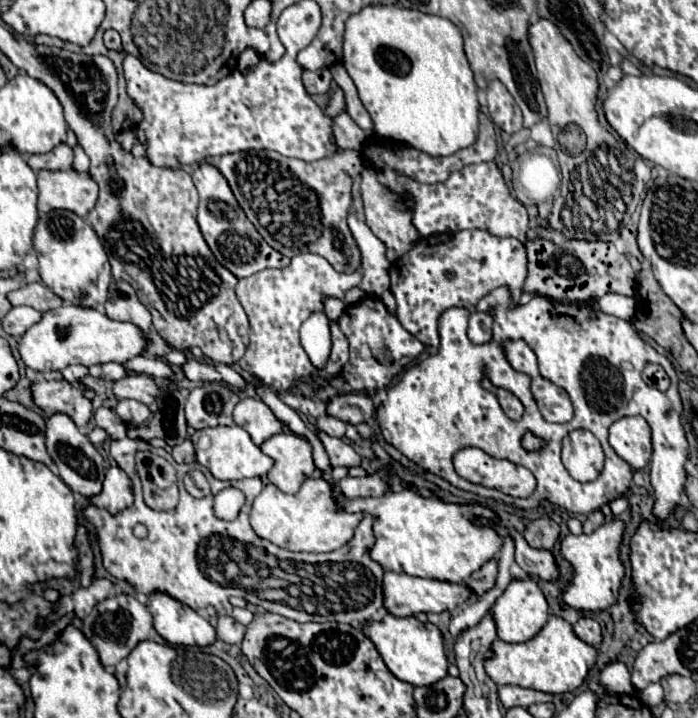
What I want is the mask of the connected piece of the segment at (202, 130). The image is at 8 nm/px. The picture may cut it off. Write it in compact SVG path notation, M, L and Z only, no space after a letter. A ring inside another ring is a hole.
M283 55L277 63L261 61L249 73L233 71L217 85L187 85L171 81L159 73L143 67L137 57L125 57L123 71L127 79L127 93L143 111L143 121L135 127L137 139L147 141L147 157L153 165L179 169L183 165L203 163L207 157L249 151L249 149L271 149L285 157L295 157L303 161L317 161L331 157L339 151L333 141L331 119L321 111L321 107L307 95L301 73L303 69L291 55Z

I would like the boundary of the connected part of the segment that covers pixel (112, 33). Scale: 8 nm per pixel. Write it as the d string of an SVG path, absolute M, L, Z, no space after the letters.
M107 29L103 35L103 43L109 50L121 51L121 37L115 29Z

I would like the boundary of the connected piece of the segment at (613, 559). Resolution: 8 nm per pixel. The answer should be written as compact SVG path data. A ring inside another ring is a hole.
M615 519L611 523L603 523L591 535L585 535L585 533L567 535L561 541L561 553L575 569L573 583L563 593L563 601L569 607L583 609L583 611L599 611L599 609L607 609L609 605L613 605L617 601L621 577L625 573L621 561L619 561L619 543L623 537L623 529L625 529L625 525Z

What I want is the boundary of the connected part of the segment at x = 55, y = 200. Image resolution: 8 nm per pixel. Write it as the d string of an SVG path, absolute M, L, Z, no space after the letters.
M39 171L39 211L69 209L85 217L97 203L97 183L89 173L69 171Z

